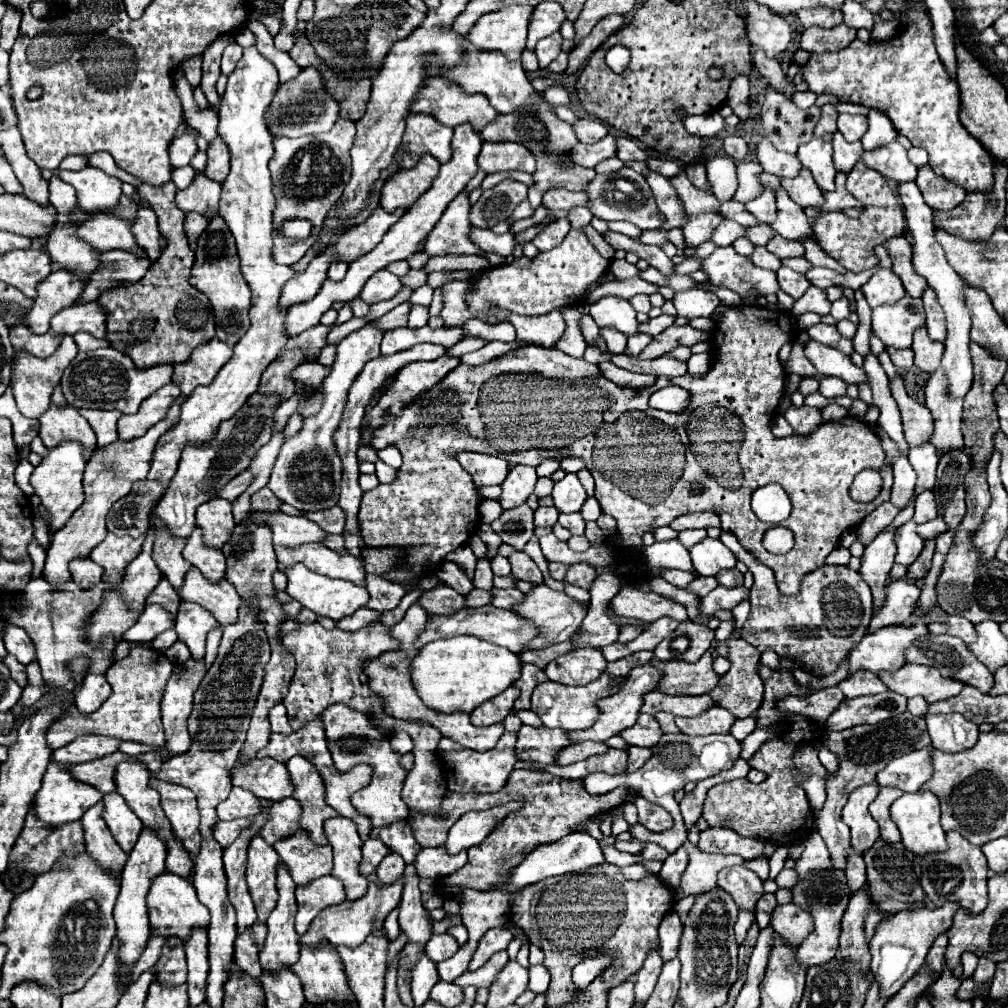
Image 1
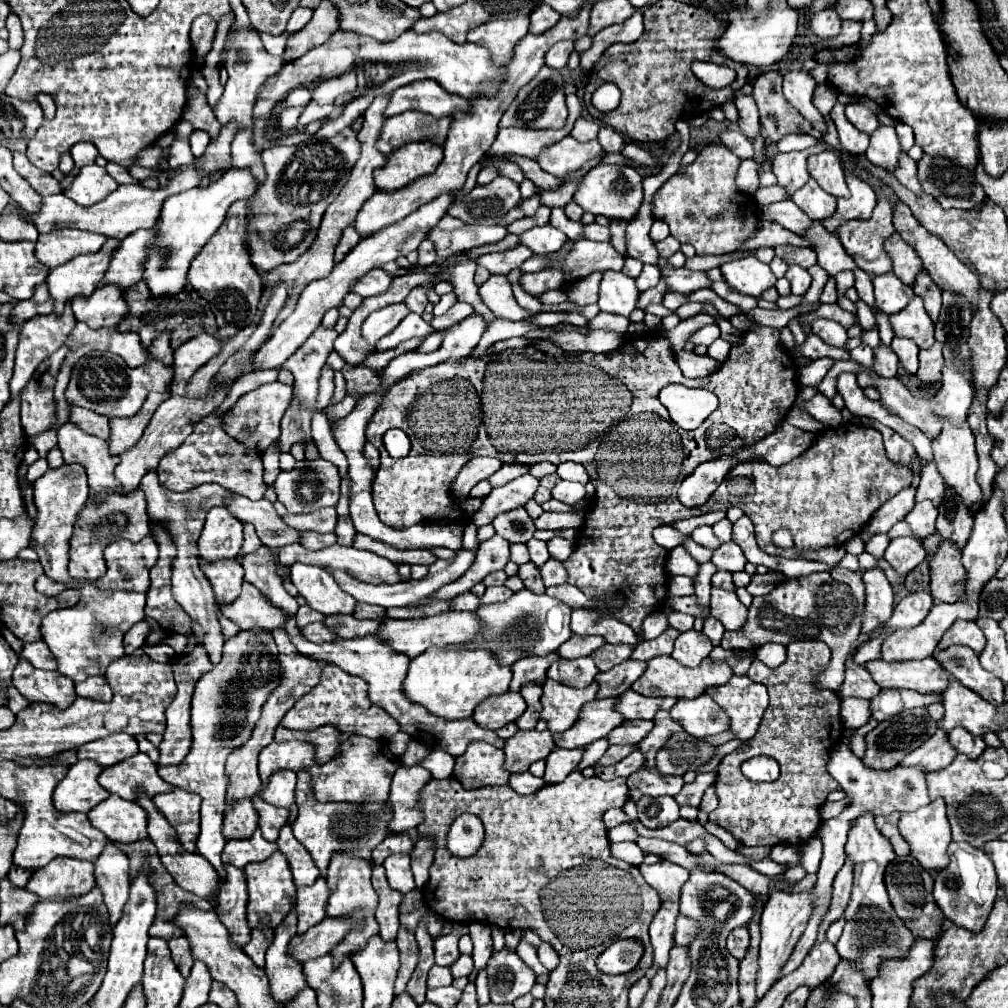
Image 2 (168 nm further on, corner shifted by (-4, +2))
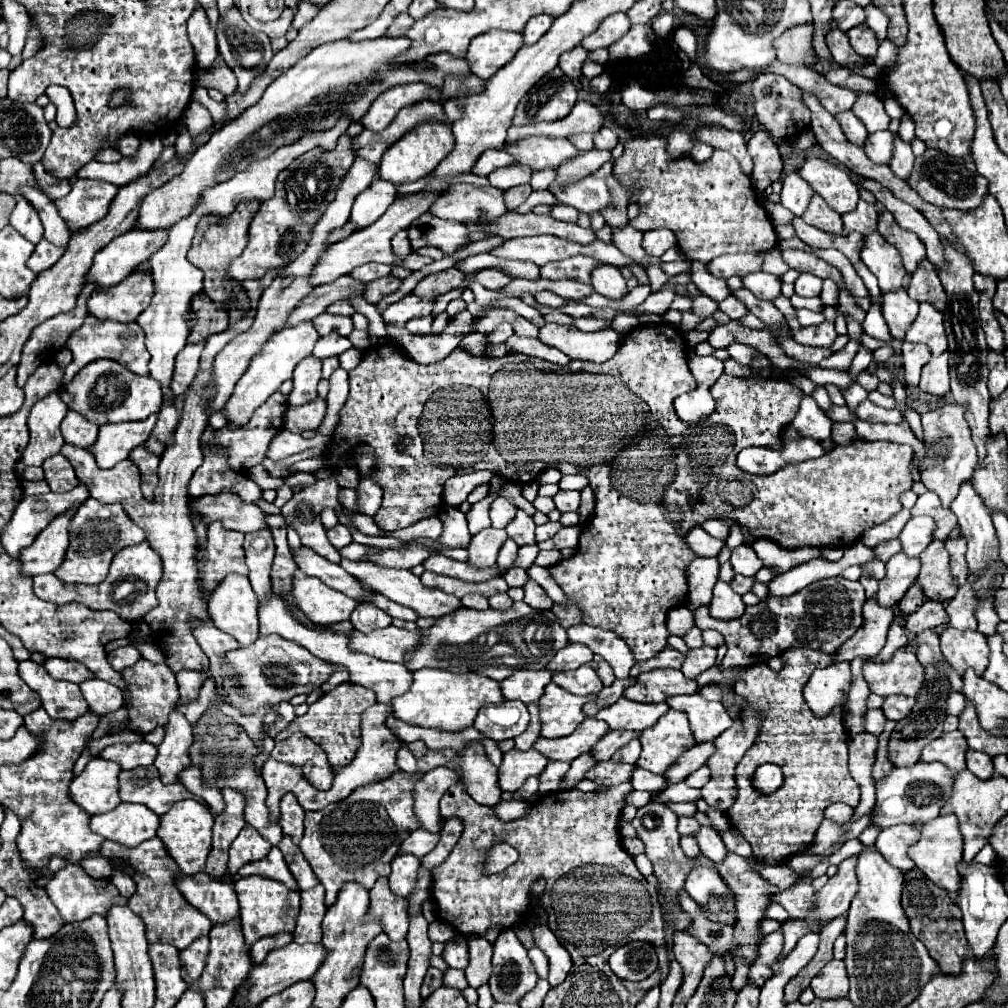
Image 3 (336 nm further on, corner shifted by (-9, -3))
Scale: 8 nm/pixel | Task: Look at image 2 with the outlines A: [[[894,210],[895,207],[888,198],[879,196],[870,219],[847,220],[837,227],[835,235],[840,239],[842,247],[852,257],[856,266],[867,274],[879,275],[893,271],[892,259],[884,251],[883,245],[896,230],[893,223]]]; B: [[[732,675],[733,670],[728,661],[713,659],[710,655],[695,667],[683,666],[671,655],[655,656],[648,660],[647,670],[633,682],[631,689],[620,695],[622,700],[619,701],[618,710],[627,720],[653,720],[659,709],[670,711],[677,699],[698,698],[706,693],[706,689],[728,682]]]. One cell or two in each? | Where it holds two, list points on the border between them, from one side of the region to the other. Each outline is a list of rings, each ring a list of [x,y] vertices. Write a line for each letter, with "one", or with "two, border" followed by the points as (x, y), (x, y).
A: one
B: two, border (631, 689), (644, 695), (672, 696), (677, 698)

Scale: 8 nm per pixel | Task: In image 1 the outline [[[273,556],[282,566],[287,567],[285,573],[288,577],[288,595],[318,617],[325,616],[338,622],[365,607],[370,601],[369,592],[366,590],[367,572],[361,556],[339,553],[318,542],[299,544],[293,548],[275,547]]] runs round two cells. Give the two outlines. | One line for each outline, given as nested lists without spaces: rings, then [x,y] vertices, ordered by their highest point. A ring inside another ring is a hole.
[[[318,542],[299,544],[293,548],[275,547],[273,556],[282,566],[302,563],[313,572],[367,586],[367,572],[361,556],[339,553]]]
[[[302,563],[288,566],[285,570],[288,577],[287,593],[294,600],[298,600],[304,608],[311,610],[317,616],[331,618],[338,622],[341,618],[354,614],[359,608],[365,607],[370,601],[370,596],[366,587],[347,582],[343,579],[335,579],[329,575],[313,572]]]

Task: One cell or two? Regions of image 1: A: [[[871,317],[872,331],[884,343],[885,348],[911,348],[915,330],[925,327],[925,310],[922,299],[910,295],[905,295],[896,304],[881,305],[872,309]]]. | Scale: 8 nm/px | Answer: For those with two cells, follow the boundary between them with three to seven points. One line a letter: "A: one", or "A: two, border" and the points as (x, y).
A: one

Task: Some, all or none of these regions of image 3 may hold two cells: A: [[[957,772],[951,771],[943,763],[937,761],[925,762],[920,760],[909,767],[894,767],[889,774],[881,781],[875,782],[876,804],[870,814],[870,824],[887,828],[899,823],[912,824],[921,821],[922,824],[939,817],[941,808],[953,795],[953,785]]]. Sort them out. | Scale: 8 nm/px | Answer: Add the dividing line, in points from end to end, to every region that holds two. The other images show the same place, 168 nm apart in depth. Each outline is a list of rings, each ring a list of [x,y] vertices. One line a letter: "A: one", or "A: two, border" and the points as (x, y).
A: one

